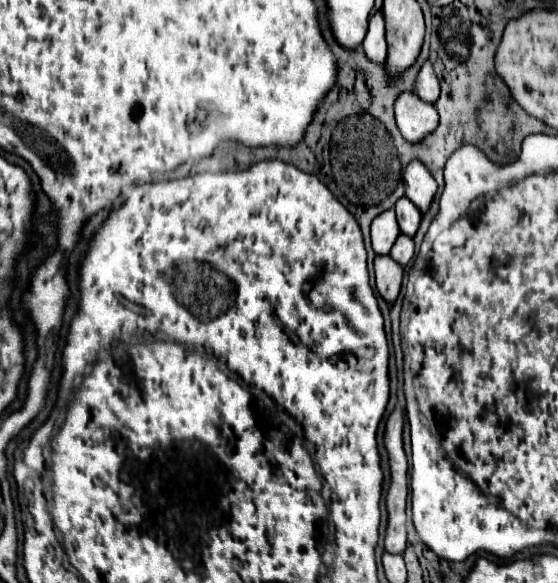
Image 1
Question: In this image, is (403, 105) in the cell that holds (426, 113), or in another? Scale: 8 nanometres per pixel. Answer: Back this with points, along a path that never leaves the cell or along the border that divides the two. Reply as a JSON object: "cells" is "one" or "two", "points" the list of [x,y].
{"cells":"one","points":[[414,112]]}

